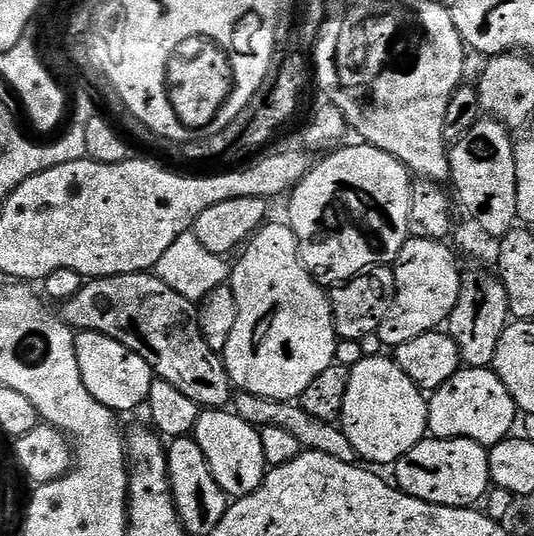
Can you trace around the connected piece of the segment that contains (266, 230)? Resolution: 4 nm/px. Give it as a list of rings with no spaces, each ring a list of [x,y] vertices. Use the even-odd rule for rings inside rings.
[[[266,221],[257,233],[248,239],[247,245],[240,251],[241,259],[238,260],[237,266],[235,262],[231,270],[235,328],[231,328],[231,336],[223,351],[225,373],[238,391],[270,398],[272,401],[290,403],[300,399],[307,384],[311,384],[311,380],[315,380],[319,372],[327,372],[327,368],[334,365],[339,341],[329,295],[324,289],[321,291],[316,280],[305,271],[297,249],[297,237],[287,224],[271,224]]]

